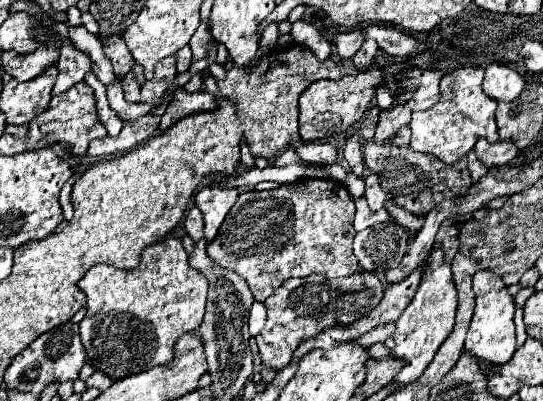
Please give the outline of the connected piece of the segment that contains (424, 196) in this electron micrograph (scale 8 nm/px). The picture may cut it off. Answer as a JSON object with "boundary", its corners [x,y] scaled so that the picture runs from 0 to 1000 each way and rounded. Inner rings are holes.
{"boundary":[[[685,257],[681,277],[674,282],[674,292],[663,307],[663,332],[674,352],[670,357],[670,401],[696,397],[703,406],[700,416],[681,421],[681,431],[696,431],[700,466],[711,486],[718,486],[726,511],[740,516],[744,526],[751,526],[759,536],[788,536],[818,496],[847,491],[855,476],[866,471],[869,451],[866,451],[866,431],[858,416],[858,392],[851,392],[840,411],[821,411],[821,406],[810,406],[807,397],[799,397],[799,387],[759,377],[755,317],[740,317],[722,347],[715,347],[711,362],[692,362],[685,352],[685,332],[689,332],[692,302],[696,302],[696,282],[700,282],[700,267],[692,257]],[[703,392],[715,392],[715,397],[703,397]]]}

